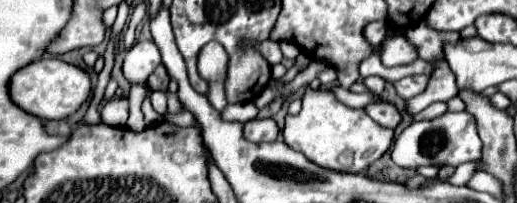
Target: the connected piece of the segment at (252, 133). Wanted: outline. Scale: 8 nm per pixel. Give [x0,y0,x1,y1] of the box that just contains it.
[245,119,279,143]

